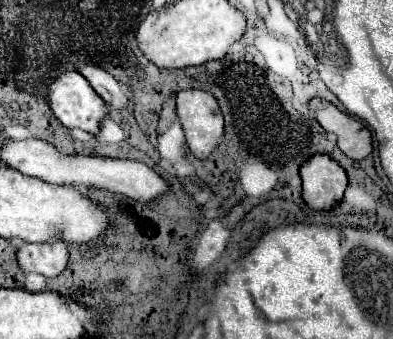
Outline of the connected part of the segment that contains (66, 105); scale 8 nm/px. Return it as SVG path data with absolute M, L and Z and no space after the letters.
M79 72L59 74L47 90L47 104L63 126L81 128L91 134L99 130L99 122L105 116L105 102Z

